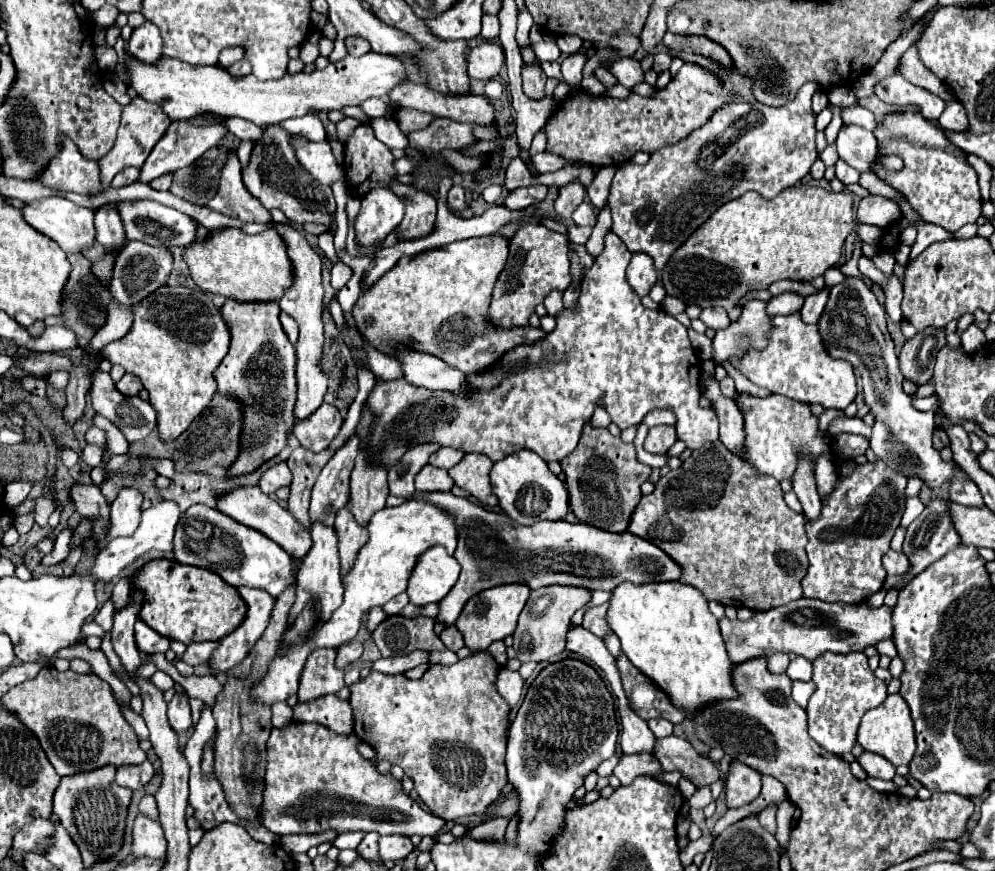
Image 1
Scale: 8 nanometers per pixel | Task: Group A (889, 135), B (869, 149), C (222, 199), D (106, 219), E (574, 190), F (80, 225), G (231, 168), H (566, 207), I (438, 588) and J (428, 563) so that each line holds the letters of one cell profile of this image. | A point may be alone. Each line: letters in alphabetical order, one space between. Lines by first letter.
A
B
C G
D
E H
F
I J

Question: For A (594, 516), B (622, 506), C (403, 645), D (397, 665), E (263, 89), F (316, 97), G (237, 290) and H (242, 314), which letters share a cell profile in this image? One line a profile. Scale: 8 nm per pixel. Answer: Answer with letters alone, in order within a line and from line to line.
A B
C
D
E F
G
H

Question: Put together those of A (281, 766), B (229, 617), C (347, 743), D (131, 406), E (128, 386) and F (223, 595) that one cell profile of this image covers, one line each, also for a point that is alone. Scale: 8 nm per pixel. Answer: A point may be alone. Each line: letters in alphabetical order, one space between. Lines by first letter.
A C
B F
D
E

